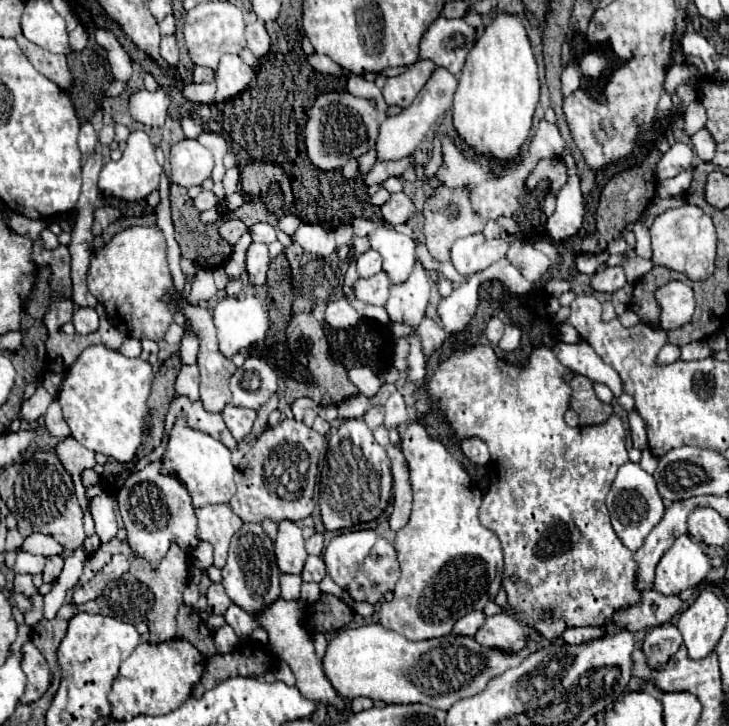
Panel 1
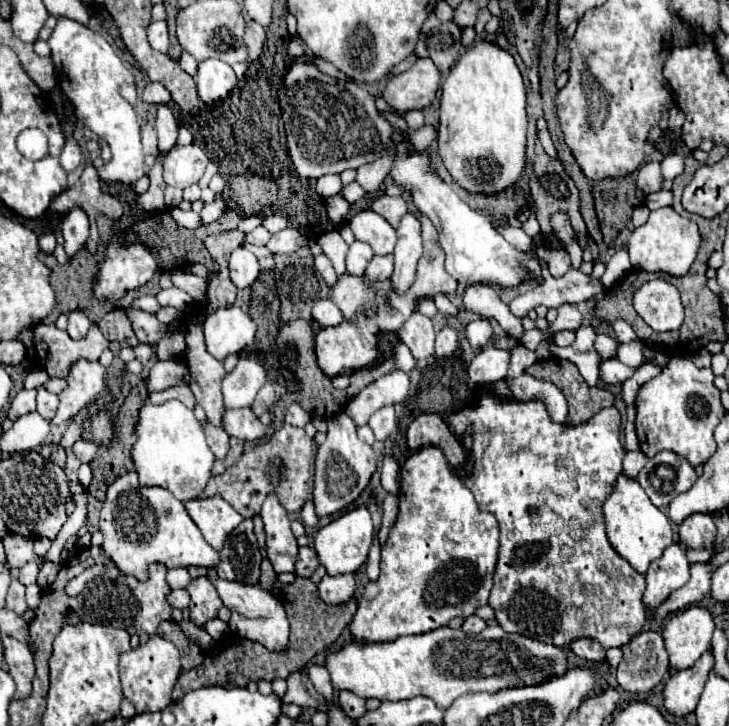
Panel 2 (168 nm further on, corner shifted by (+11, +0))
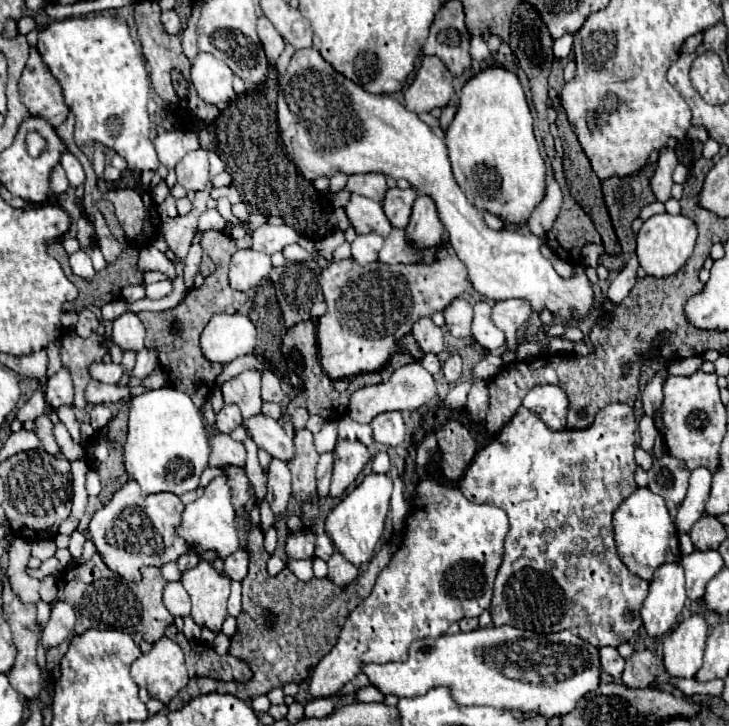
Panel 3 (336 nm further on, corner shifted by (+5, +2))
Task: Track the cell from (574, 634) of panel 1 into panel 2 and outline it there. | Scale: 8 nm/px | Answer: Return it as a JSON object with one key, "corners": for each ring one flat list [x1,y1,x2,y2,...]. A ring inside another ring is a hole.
{"corners":[[580,639,580,641,572,641,570,649,584,661,590,663,604,663,606,661,606,649,592,639]]}

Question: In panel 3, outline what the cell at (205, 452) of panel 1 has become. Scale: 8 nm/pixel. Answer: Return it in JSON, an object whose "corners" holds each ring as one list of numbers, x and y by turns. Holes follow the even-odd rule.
{"corners":[[162,387,132,397,128,439,124,445,126,471,142,487,142,495,170,491,184,495,200,485,200,475,208,467,210,447,198,407,186,393],[180,433,180,435,178,435],[186,437,186,439,178,439],[170,463,178,463,178,477,170,477]]}

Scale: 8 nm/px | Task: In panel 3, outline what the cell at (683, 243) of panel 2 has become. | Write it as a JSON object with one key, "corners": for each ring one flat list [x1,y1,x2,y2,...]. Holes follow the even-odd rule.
{"corners":[[662,213,662,215,650,217,648,221,644,221,636,237,636,243,638,243,636,253,638,253,640,267,652,277,668,277,678,273,686,265,686,259,690,259,690,255,694,253,696,237,698,237,698,229,694,227,694,221,684,215]]}

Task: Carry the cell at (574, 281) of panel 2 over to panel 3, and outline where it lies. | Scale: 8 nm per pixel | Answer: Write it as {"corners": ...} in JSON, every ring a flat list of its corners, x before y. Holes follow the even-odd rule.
{"corners":[[524,299,498,301,492,307,492,321,508,335,508,349,516,349,518,347,516,331,524,323,528,323,530,315,532,315,532,307]]}

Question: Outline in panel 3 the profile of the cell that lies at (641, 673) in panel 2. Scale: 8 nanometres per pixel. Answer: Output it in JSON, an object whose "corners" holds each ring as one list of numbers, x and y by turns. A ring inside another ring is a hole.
{"corners":[[640,649,634,651,628,659,626,659,626,667,622,673,622,683,630,689,644,689,656,683,658,677,658,669,662,665,662,659,658,657,658,653,654,649]]}

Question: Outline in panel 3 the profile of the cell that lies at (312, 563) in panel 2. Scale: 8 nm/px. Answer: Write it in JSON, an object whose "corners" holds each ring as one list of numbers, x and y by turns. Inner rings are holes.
{"corners":[[326,533,318,535,318,537,316,537,316,551,314,551,314,557,328,561,332,553,334,553,334,547,332,547,332,541,330,541,330,537,328,537]]}

